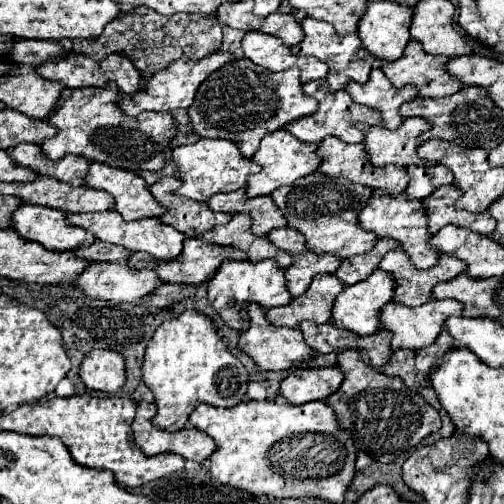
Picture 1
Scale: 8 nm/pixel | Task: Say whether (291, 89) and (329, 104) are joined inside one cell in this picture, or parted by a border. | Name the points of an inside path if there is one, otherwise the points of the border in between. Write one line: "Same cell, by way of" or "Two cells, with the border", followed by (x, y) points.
Two cells, with the border (284, 129), (285, 126), (288, 126), (288, 123), (314, 115), (319, 107), (317, 99), (304, 93), (303, 84)

